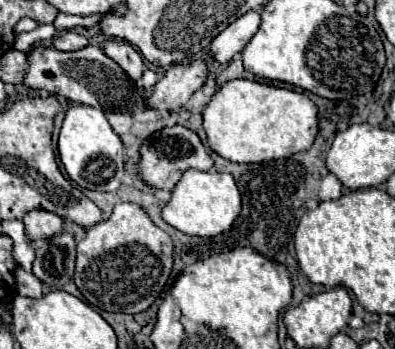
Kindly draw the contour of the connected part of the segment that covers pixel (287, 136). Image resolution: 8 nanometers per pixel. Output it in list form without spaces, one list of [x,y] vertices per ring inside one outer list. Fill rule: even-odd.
[[[234,79],[224,83],[206,105],[204,129],[208,145],[224,159],[234,163],[262,163],[310,149],[318,135],[318,107],[302,91]]]

